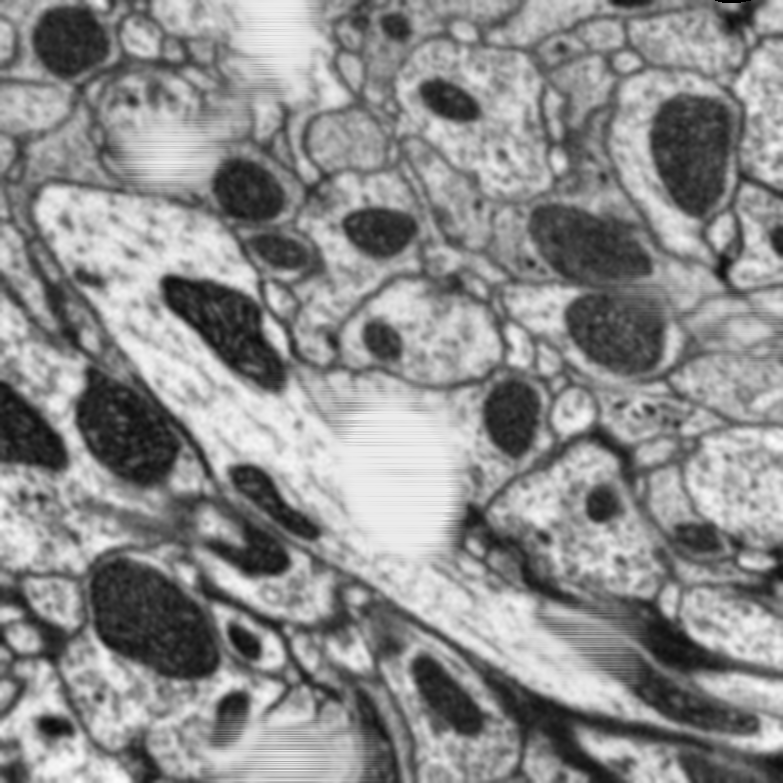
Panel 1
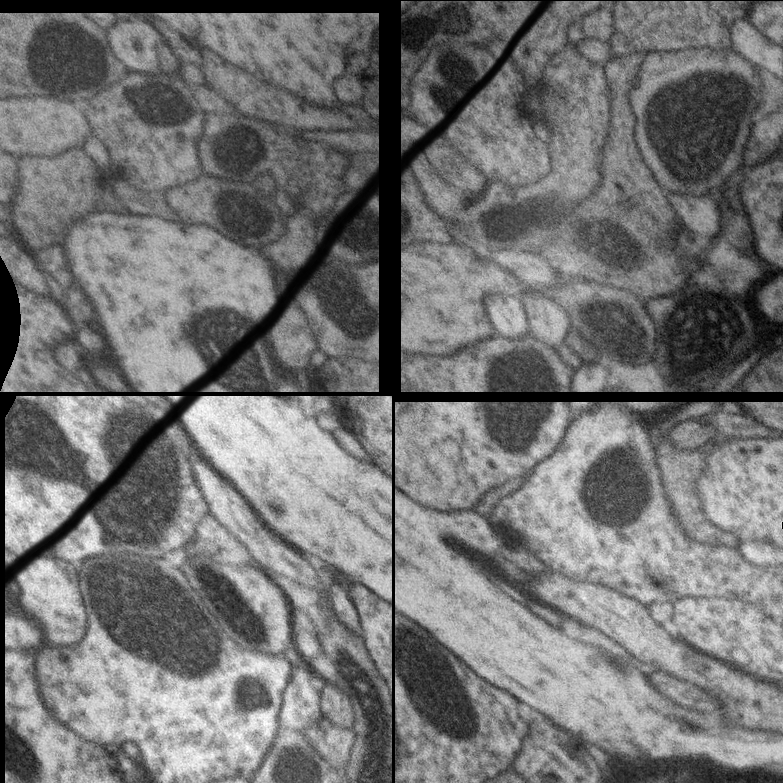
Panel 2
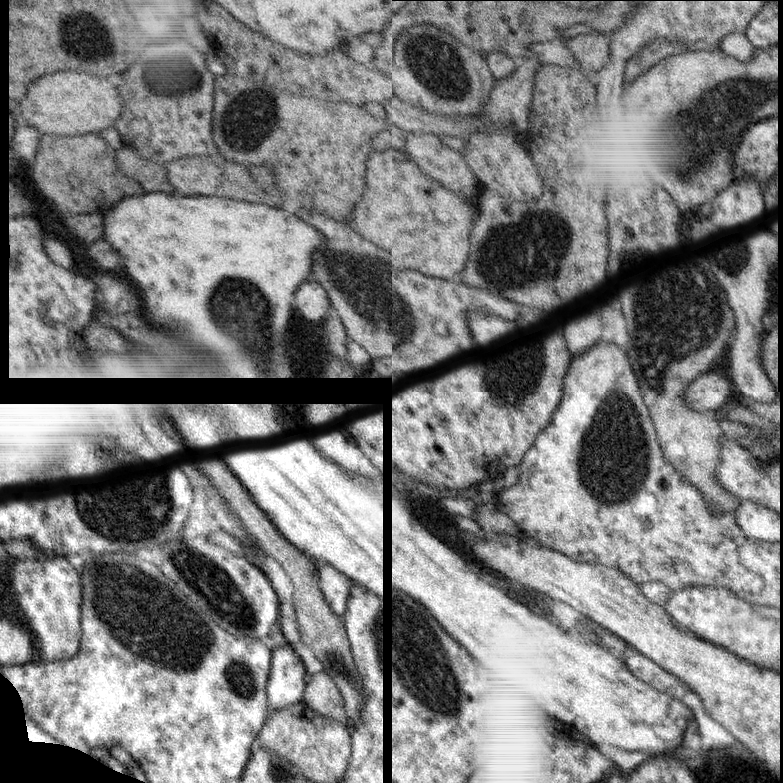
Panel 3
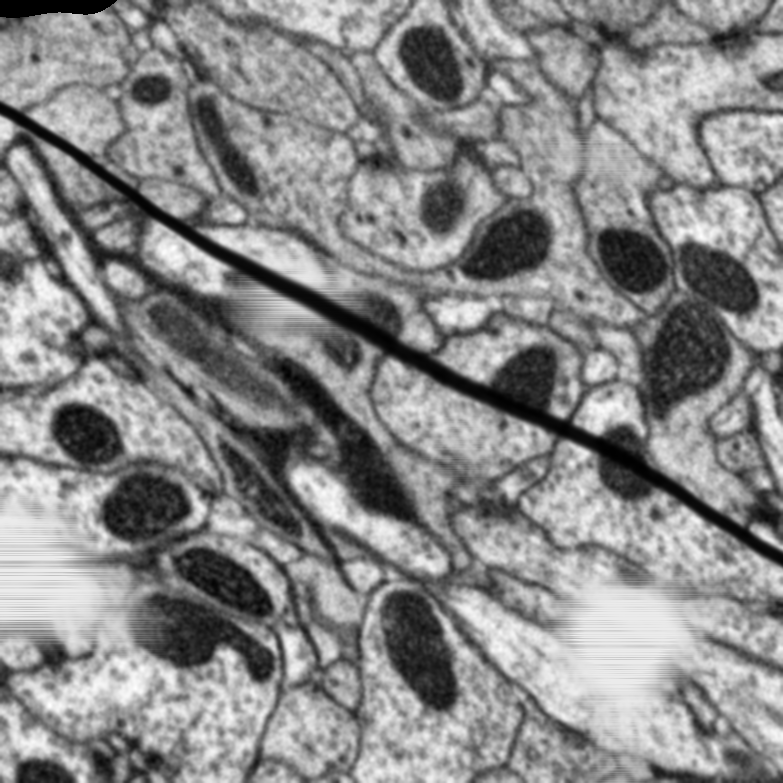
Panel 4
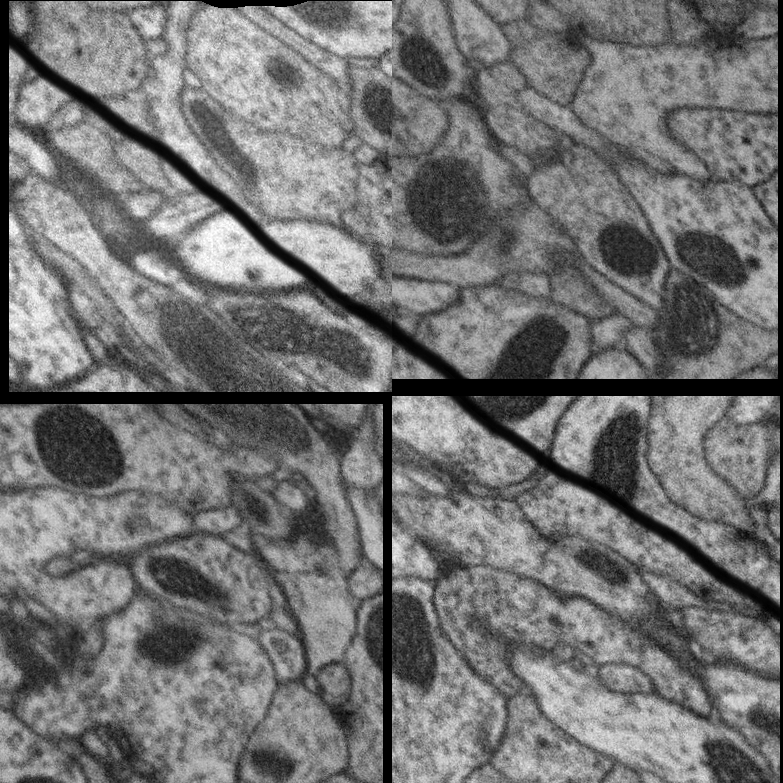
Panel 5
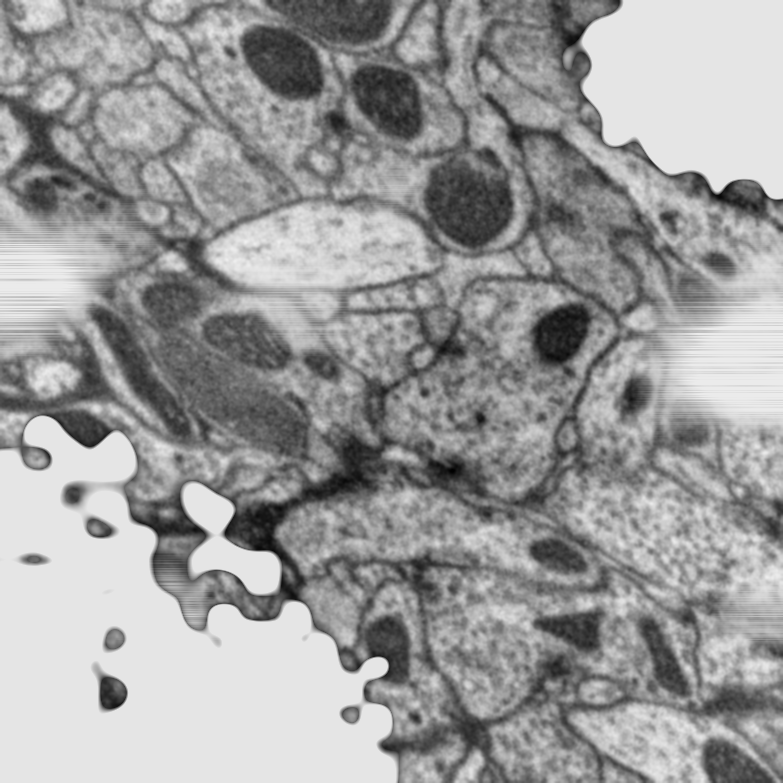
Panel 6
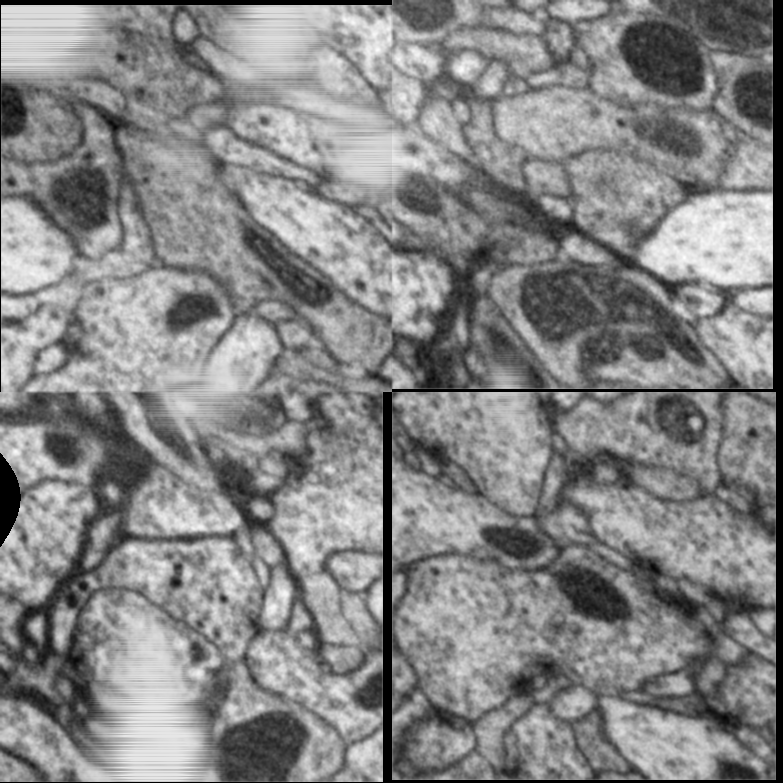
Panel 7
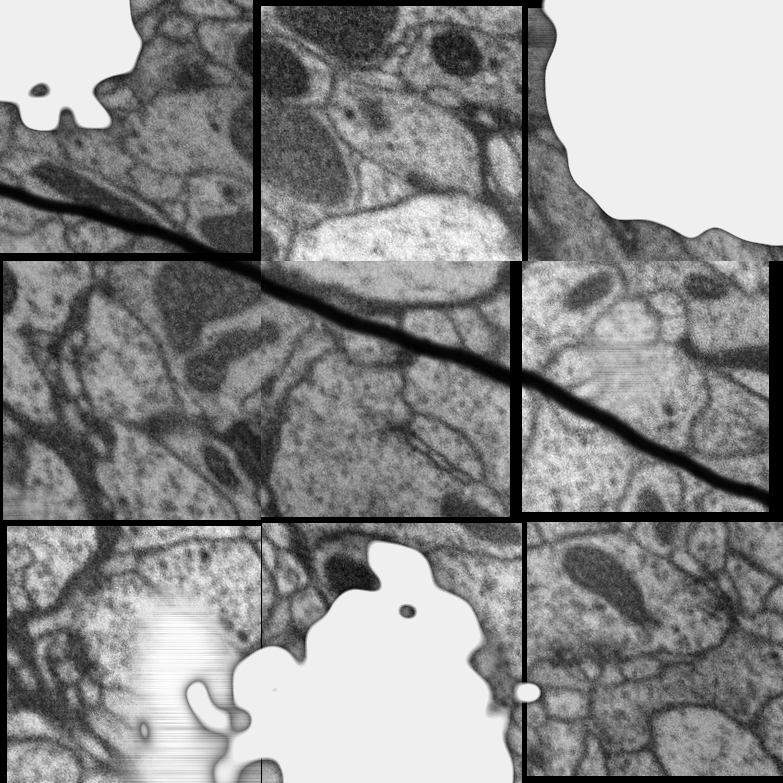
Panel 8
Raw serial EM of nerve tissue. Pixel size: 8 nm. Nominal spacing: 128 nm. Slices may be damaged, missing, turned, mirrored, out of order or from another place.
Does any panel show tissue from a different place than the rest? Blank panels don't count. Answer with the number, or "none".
none

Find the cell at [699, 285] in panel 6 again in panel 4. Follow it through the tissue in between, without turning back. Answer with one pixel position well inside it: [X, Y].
[692, 367]

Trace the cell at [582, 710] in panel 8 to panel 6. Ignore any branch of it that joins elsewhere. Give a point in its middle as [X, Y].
[594, 693]

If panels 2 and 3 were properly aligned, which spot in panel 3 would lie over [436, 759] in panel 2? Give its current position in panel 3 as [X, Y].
[431, 744]

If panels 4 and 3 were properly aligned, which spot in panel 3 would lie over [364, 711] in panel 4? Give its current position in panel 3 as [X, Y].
[349, 718]

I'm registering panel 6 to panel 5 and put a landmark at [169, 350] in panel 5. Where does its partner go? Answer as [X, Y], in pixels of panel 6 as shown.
[152, 361]

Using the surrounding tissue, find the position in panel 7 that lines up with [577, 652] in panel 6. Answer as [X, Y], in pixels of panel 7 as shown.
[570, 648]

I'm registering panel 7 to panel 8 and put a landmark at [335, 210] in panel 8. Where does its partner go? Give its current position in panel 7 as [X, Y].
[722, 187]

